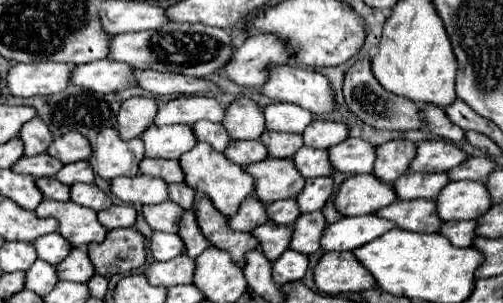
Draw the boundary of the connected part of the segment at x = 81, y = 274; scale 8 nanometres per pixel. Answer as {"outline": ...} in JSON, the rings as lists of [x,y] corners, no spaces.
{"outline":[[[73,248],[71,256],[67,256],[67,260],[57,264],[57,272],[59,272],[59,280],[89,282],[95,274],[95,268],[93,268],[93,262],[89,260],[87,252]]]}

